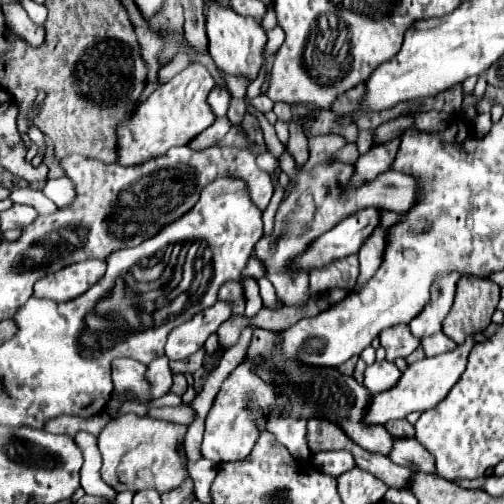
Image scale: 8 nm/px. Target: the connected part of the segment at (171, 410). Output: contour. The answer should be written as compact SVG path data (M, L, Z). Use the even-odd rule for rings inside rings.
M179 405L179 407L151 407L147 411L149 417L159 417L165 421L175 421L175 423L185 423L191 425L195 421L195 411L189 405Z

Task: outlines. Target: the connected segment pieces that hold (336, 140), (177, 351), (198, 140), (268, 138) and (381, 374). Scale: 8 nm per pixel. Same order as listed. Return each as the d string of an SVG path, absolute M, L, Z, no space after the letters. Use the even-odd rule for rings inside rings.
M315 135L309 137L309 159L303 165L305 171L309 171L311 167L325 163L327 159L331 159L337 151L341 151L347 145L347 141L339 135Z
M217 301L211 309L205 309L197 313L193 319L175 327L169 333L165 345L165 355L169 357L169 361L177 361L193 355L207 341L207 337L213 331L217 331L217 327L223 321L227 321L231 315L233 315L231 305L227 305L225 301Z
M221 117L221 119L217 119L207 131L203 131L203 133L199 133L193 141L191 141L191 149L203 149L203 147L207 147L207 145L215 145L215 143L219 143L227 133L229 133L229 129L231 129L231 123L229 123L229 119L227 117Z
M249 108L248 113L254 115L258 121L259 125L264 134L264 141L266 144L267 149L271 152L275 157L280 157L284 152L284 146L279 141L274 126L271 125L265 115L254 108Z
M381 361L381 363L373 363L371 367L365 369L365 387L371 391L371 393L383 393L391 387L397 385L401 377L401 371L397 369L395 363L389 363L389 361Z

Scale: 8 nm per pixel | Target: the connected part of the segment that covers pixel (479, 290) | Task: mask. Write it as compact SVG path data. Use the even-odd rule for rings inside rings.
M461 277L449 317L443 323L443 333L457 345L467 335L483 331L491 323L491 315L501 299L501 287L491 279Z

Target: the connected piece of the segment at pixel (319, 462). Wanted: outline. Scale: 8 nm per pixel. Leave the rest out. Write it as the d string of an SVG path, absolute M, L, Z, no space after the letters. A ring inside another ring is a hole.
M319 451L319 453L313 453L309 457L309 461L321 473L327 473L331 477L339 477L341 473L355 467L355 461L353 461L351 453L345 453L345 451Z

